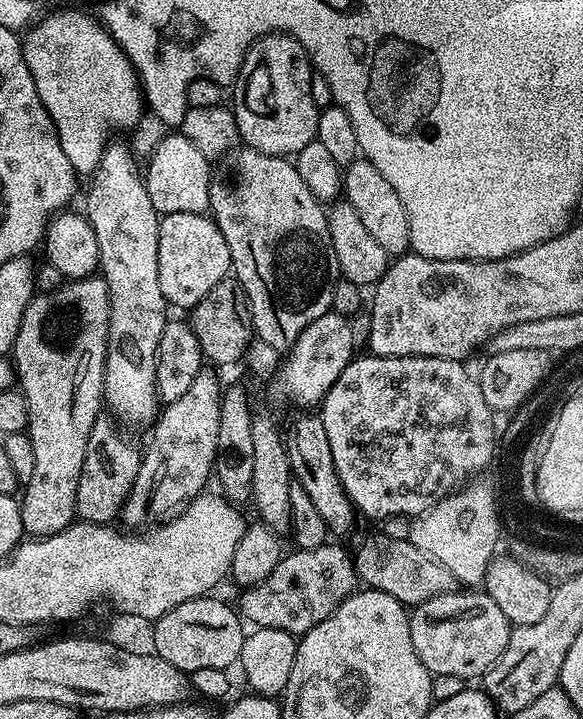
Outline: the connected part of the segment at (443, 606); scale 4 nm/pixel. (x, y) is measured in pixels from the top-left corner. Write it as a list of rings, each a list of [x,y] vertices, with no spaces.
[[[453,590],[438,594],[411,609],[408,625],[414,650],[433,676],[454,674],[465,678],[483,677],[484,673],[490,670],[490,666],[494,666],[494,662],[502,658],[502,650],[506,650],[514,627],[506,614],[502,614],[502,609],[495,604],[494,598],[490,598],[483,590]]]

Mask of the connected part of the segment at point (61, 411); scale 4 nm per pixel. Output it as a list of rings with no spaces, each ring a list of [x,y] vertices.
[[[93,274],[81,280],[68,280],[61,288],[53,292],[44,292],[33,295],[32,301],[26,306],[22,314],[22,320],[16,331],[16,340],[12,343],[10,359],[16,370],[18,391],[24,395],[26,410],[28,411],[28,427],[26,429],[30,442],[34,448],[34,474],[23,485],[24,500],[19,501],[22,514],[22,526],[29,537],[39,538],[53,536],[68,527],[77,519],[76,515],[76,491],[78,490],[78,478],[82,474],[82,462],[86,458],[86,442],[90,438],[90,430],[94,422],[102,415],[102,401],[104,399],[104,367],[106,366],[106,350],[108,349],[108,311],[110,310],[110,298],[108,287],[103,275]]]

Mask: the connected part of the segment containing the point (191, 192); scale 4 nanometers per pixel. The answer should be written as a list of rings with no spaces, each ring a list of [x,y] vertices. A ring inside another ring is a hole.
[[[181,134],[162,137],[148,160],[148,169],[145,167],[142,175],[150,202],[161,217],[183,212],[202,216],[209,211],[210,160],[198,150],[198,146],[190,138]]]

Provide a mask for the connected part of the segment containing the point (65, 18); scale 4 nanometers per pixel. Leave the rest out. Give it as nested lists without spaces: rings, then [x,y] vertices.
[[[56,12],[45,20],[44,17],[37,19],[23,33],[22,47],[38,98],[42,98],[42,106],[54,122],[58,142],[62,142],[62,151],[66,153],[66,158],[70,158],[72,171],[77,174],[95,172],[104,149],[110,143],[108,131],[120,132],[123,128],[132,128],[139,122],[140,115],[145,115],[144,94],[140,91],[136,68],[104,29],[103,23],[84,12]]]

